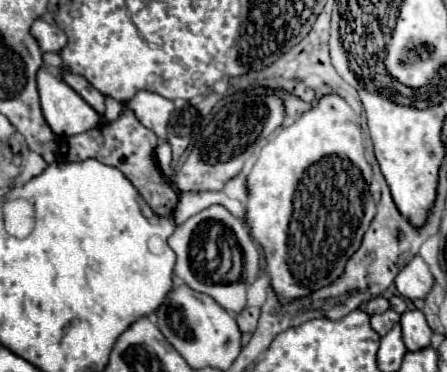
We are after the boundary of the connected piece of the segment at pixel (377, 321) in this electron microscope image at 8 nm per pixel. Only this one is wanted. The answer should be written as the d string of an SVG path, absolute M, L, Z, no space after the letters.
M388 309L380 315L372 315L370 317L370 323L372 323L372 329L378 333L378 335L386 335L394 323L400 321L400 313L396 313L394 309Z

